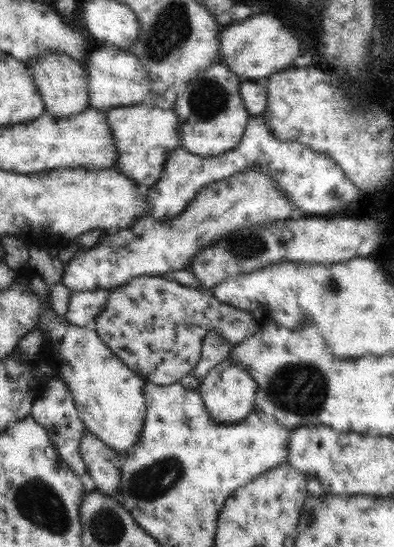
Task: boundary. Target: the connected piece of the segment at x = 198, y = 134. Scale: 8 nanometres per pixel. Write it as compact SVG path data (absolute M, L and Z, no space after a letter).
M221 60L206 67L175 100L173 111L181 122L181 147L201 157L217 156L234 149L242 140L249 114L239 86L243 81Z

